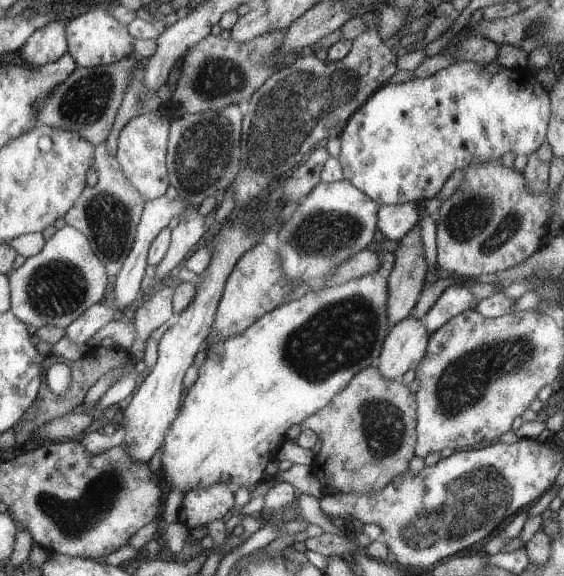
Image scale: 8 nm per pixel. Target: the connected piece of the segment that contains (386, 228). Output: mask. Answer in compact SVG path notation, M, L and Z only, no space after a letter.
M417 203L382 206L378 215L378 230L388 240L399 241L419 223L419 206Z

